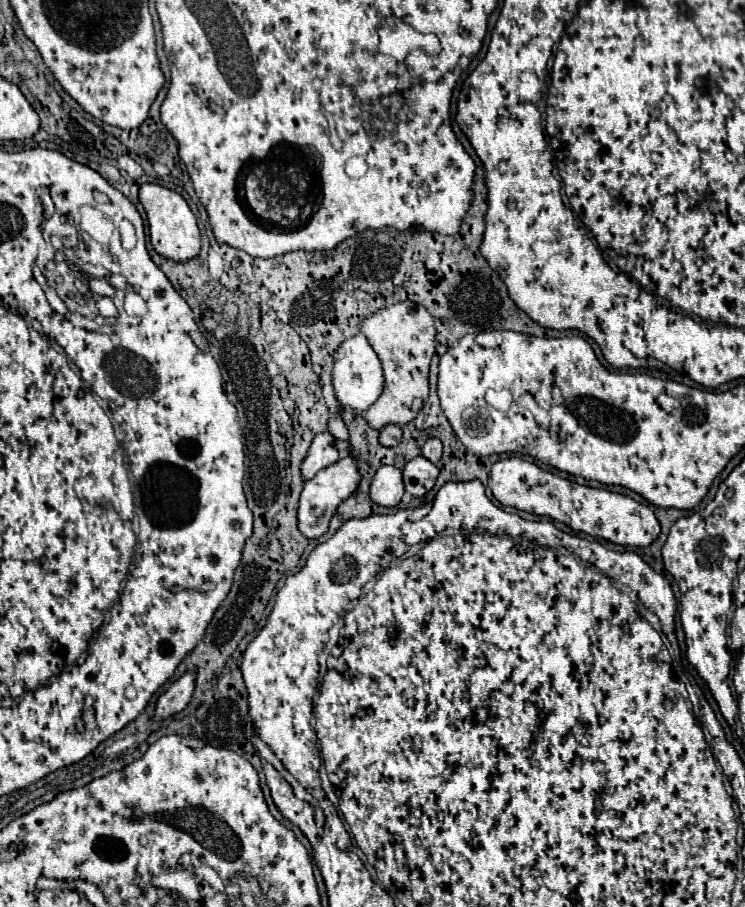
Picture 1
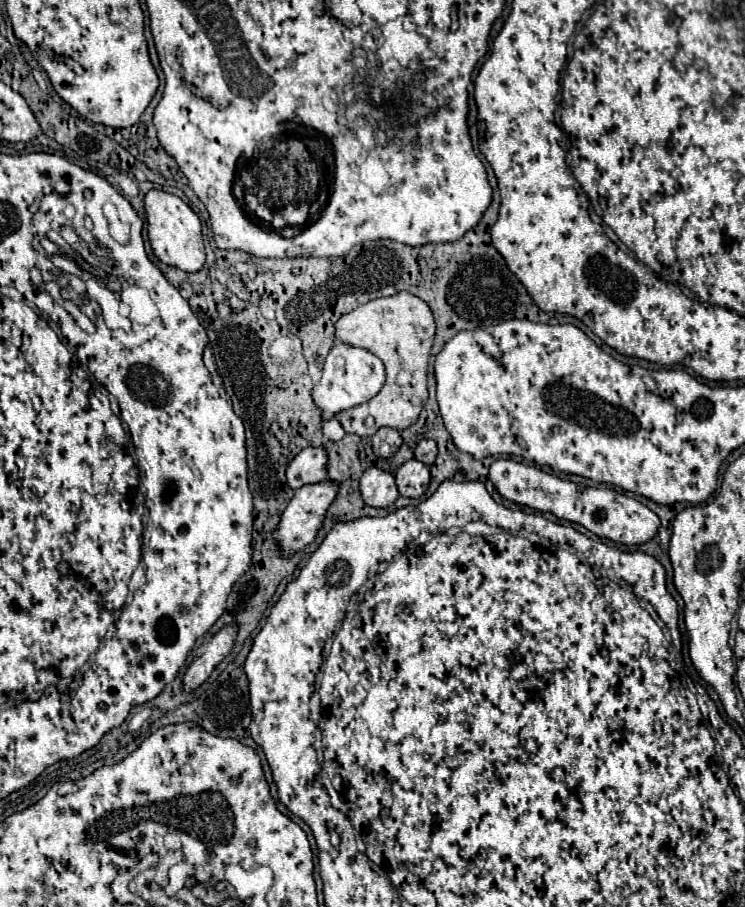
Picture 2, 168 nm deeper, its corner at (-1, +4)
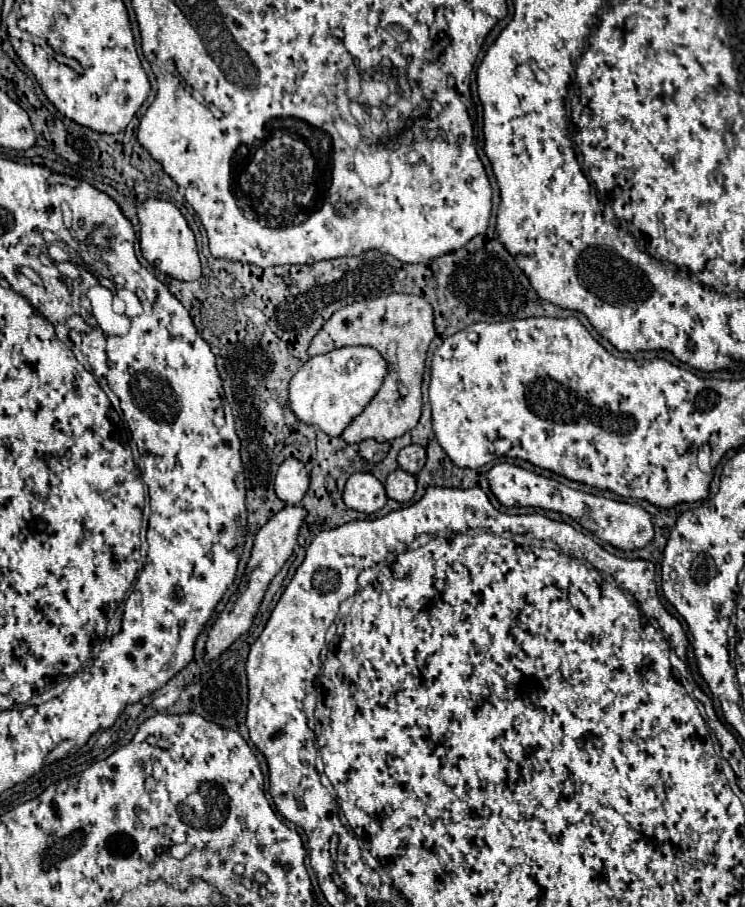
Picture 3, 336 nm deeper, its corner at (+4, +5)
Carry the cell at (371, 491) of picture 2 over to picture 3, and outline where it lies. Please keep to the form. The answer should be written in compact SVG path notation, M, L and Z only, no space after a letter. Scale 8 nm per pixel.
M353 473L343 489L343 501L353 511L375 513L385 505L387 495L371 473Z

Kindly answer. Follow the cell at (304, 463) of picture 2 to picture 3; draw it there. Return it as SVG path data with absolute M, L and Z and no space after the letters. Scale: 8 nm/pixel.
M285 459L275 477L275 495L287 503L297 505L309 489L309 473L297 459Z

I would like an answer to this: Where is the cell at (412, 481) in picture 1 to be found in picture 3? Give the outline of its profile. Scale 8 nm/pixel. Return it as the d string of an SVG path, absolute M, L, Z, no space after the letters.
M393 471L389 477L387 477L387 483L385 483L385 491L387 491L387 497L393 499L393 501L399 501L399 503L405 503L413 497L417 485L415 485L415 477L409 475L407 471Z

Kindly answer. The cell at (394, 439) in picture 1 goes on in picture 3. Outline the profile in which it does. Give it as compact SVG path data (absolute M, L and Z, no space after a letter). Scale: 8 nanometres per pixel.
M365 439L359 445L359 455L369 463L379 463L389 451L389 443L377 443L373 439Z

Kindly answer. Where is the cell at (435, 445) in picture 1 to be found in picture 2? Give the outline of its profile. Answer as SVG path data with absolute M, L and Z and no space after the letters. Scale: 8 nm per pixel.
M422 440L416 448L414 448L414 458L424 462L426 466L432 466L434 460L438 456L438 446L434 440Z

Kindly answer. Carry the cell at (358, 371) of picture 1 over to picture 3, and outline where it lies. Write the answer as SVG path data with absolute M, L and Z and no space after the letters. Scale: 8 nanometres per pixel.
M341 347L311 357L289 381L289 409L305 425L319 427L329 437L339 437L345 427L371 403L387 377L387 361L373 347Z

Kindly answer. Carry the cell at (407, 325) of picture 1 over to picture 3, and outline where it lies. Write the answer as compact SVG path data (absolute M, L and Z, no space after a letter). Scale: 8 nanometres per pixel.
M389 293L385 297L375 297L341 307L327 319L327 323L313 337L307 349L311 357L347 345L367 345L375 347L389 363L389 375L383 387L365 407L365 411L359 417L355 417L353 423L341 435L349 445L359 445L365 439L375 439L379 443L393 441L417 425L423 407L421 401L423 369L425 369L427 349L433 339L435 339L433 307L419 295Z

